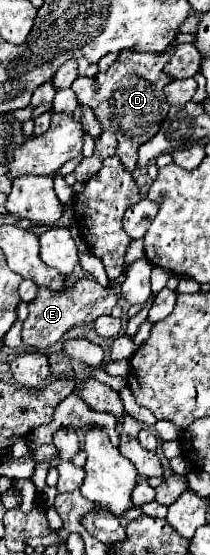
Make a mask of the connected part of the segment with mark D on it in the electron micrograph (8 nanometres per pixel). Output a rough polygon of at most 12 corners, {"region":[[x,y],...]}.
{"region":[[120,53],[106,73],[78,77],[78,101],[102,125],[86,183],[106,157],[134,171],[138,145],[170,105],[164,53]]}

